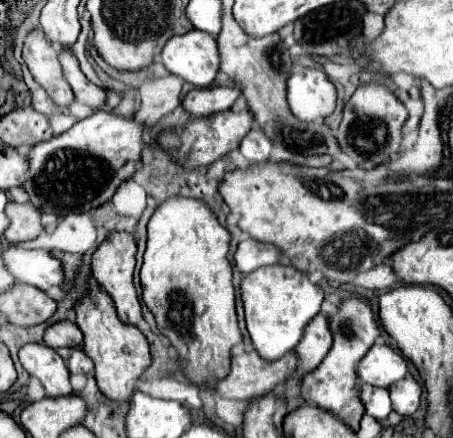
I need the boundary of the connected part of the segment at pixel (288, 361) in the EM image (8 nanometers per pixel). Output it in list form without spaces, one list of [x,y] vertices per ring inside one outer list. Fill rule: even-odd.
[[[256,352],[232,356],[230,374],[218,380],[214,392],[222,398],[250,402],[254,396],[264,396],[280,388],[294,368],[296,354],[286,354],[276,362],[264,362]]]

